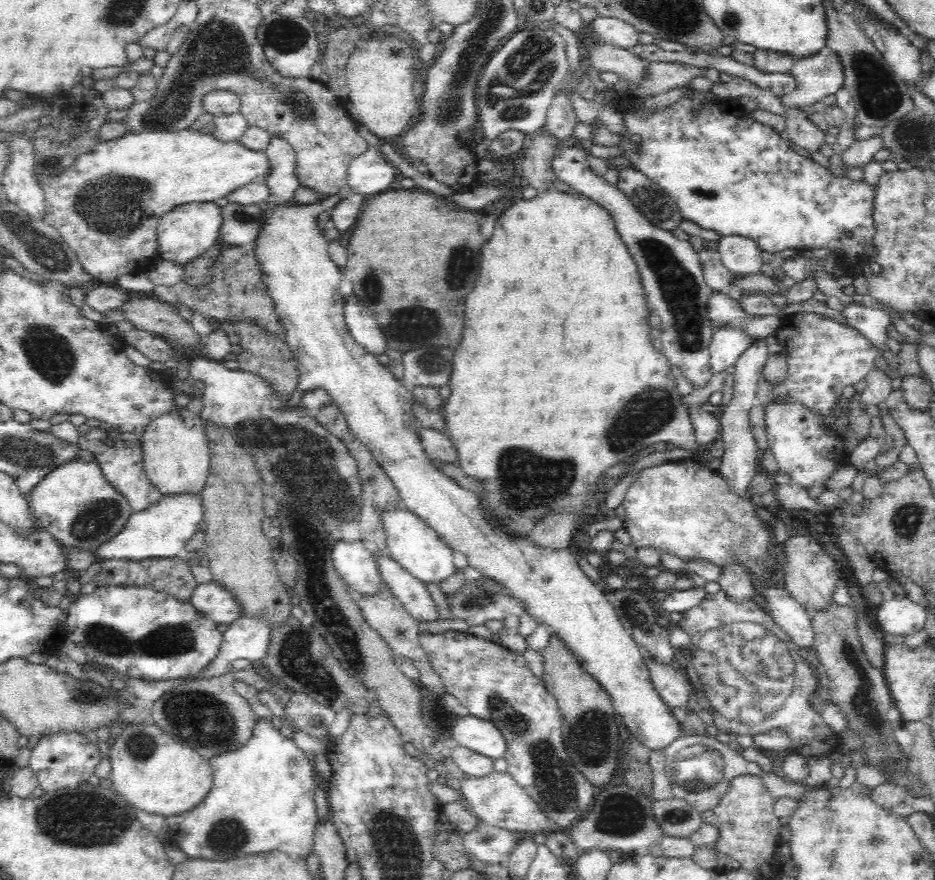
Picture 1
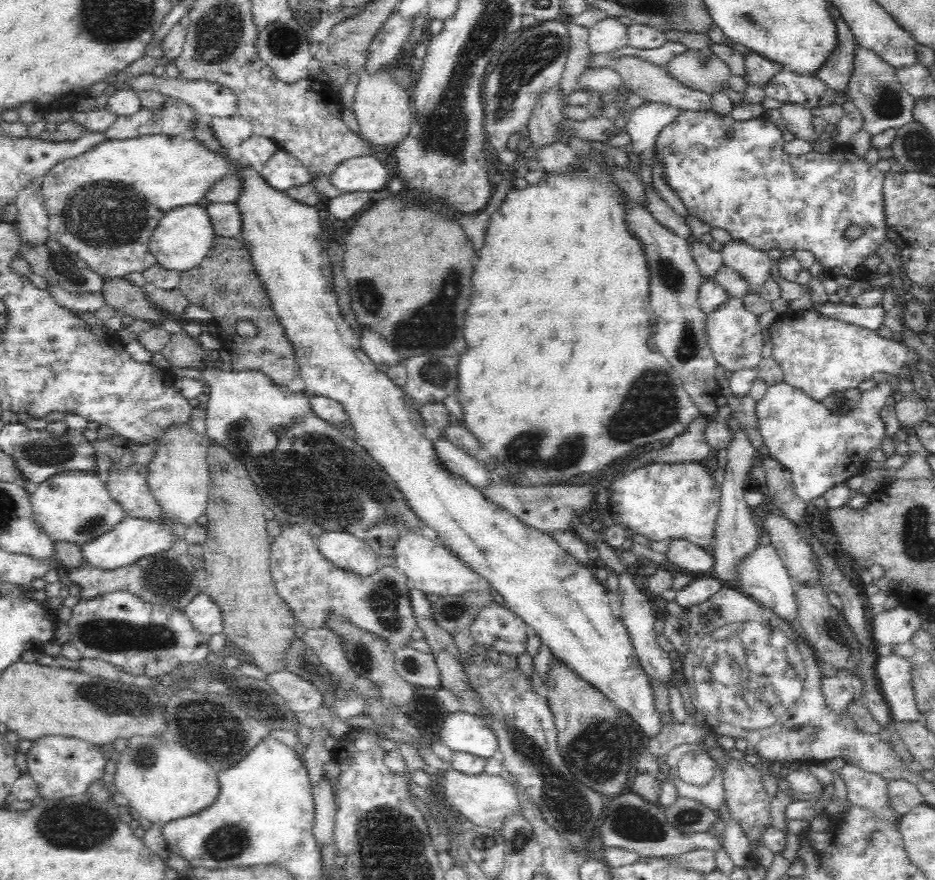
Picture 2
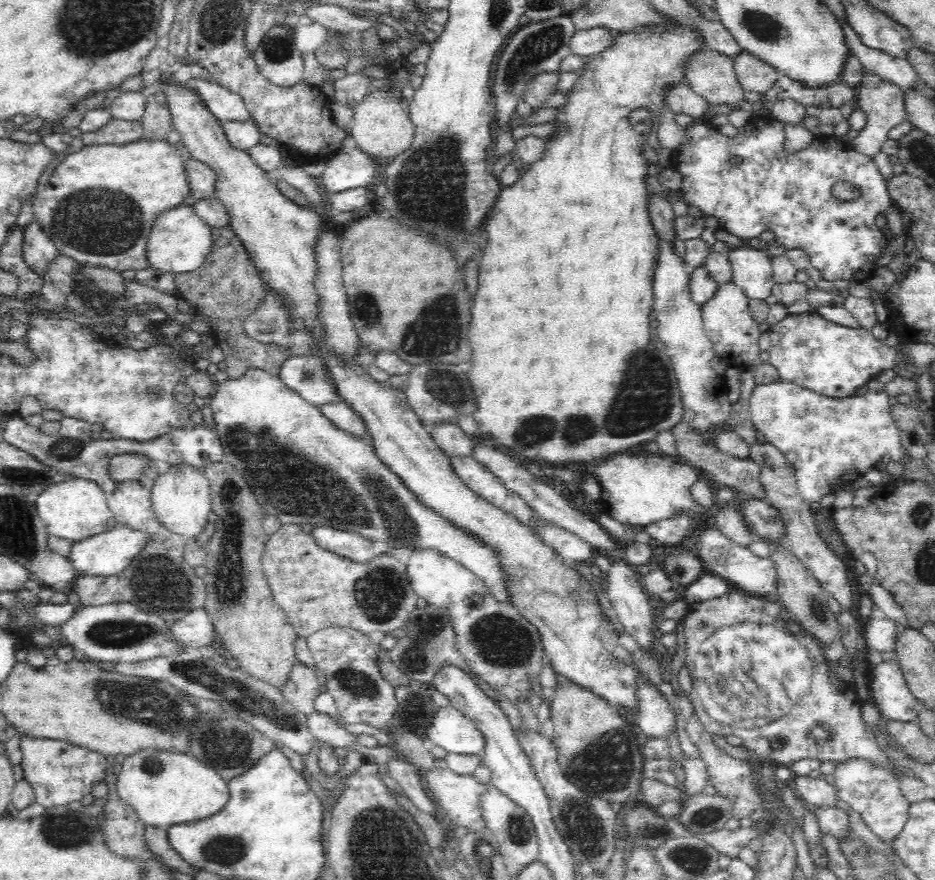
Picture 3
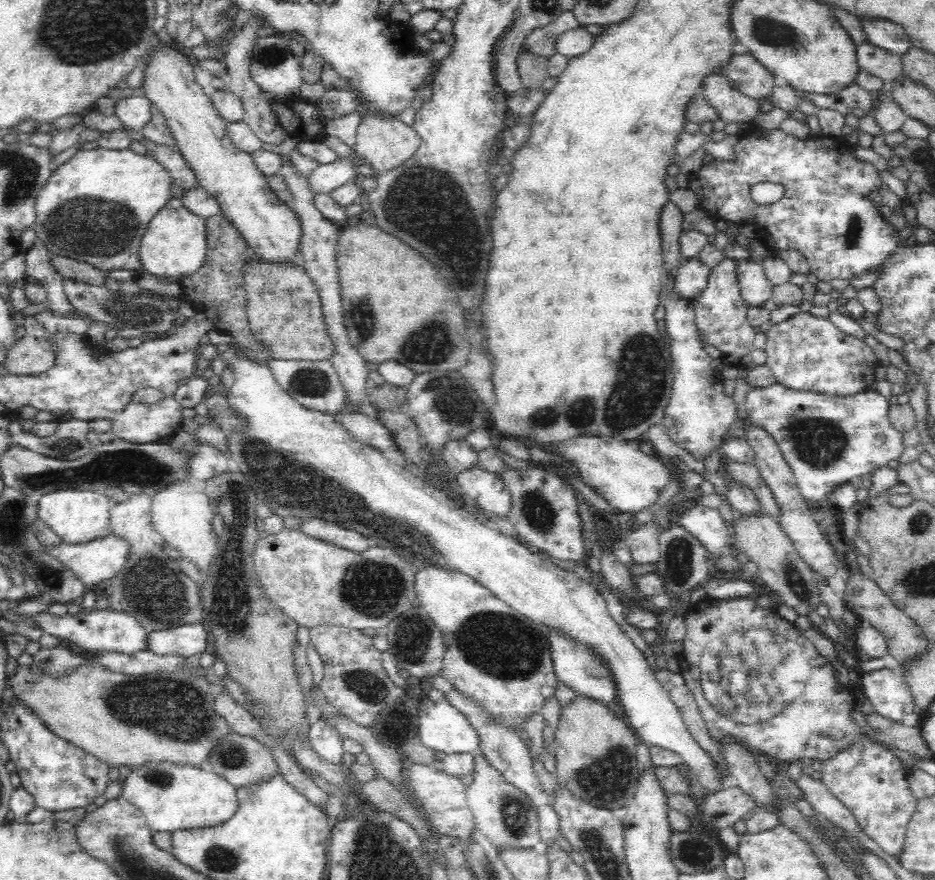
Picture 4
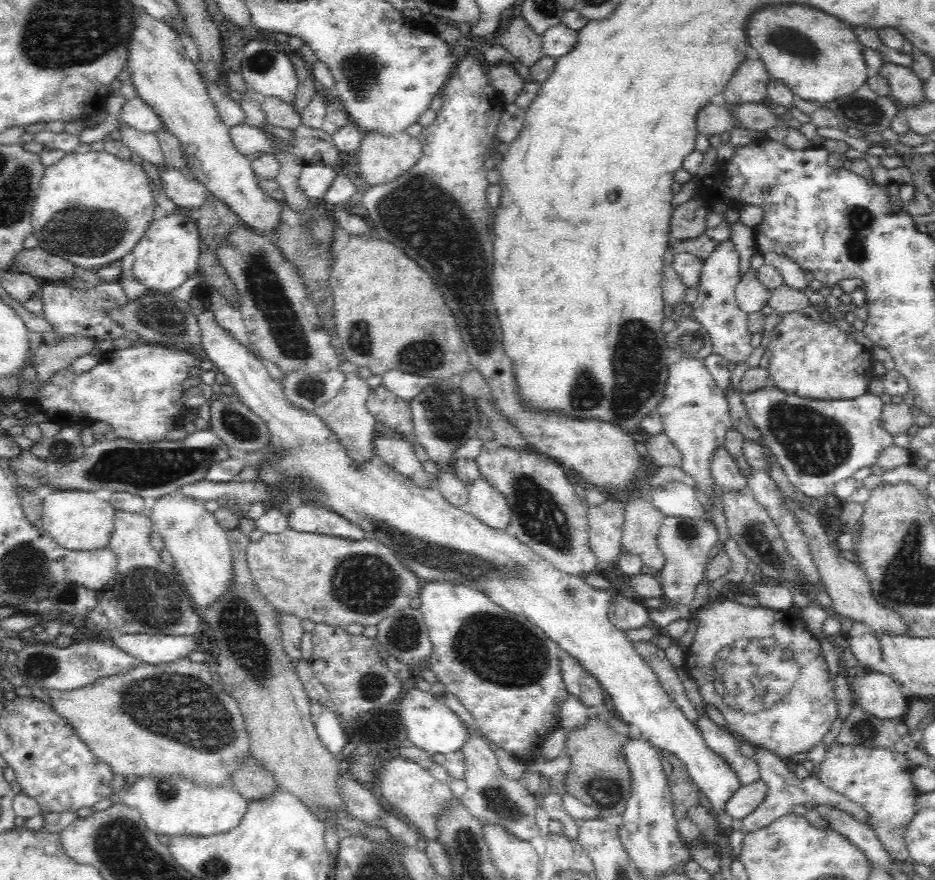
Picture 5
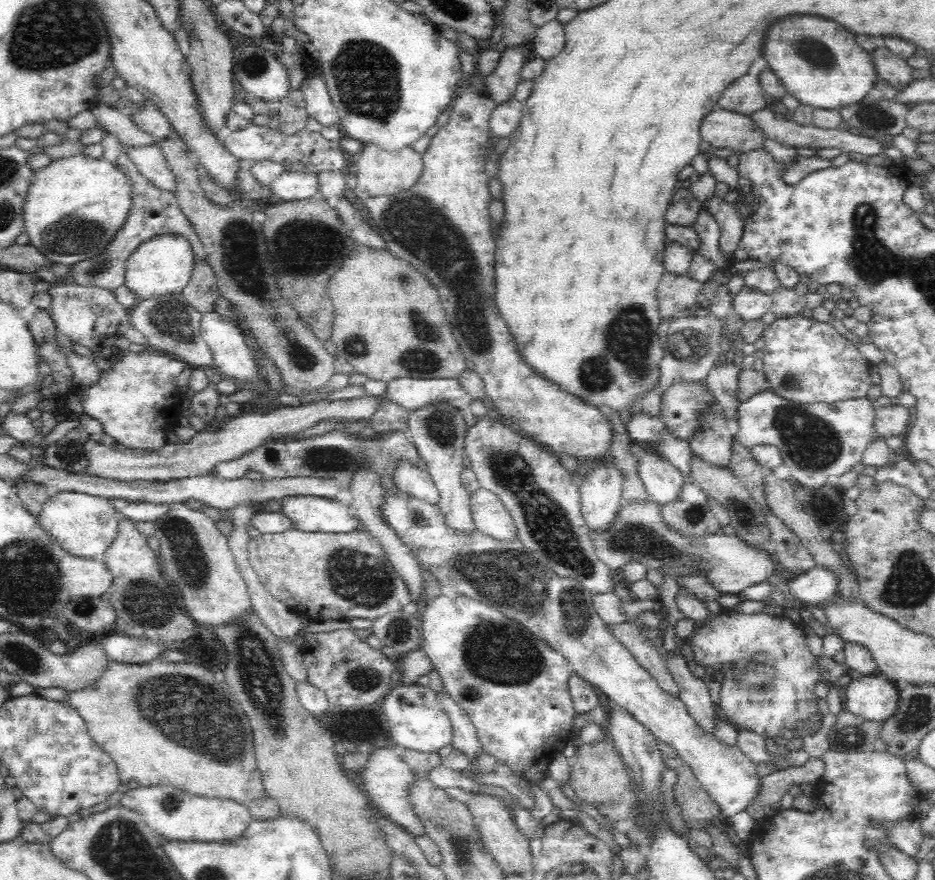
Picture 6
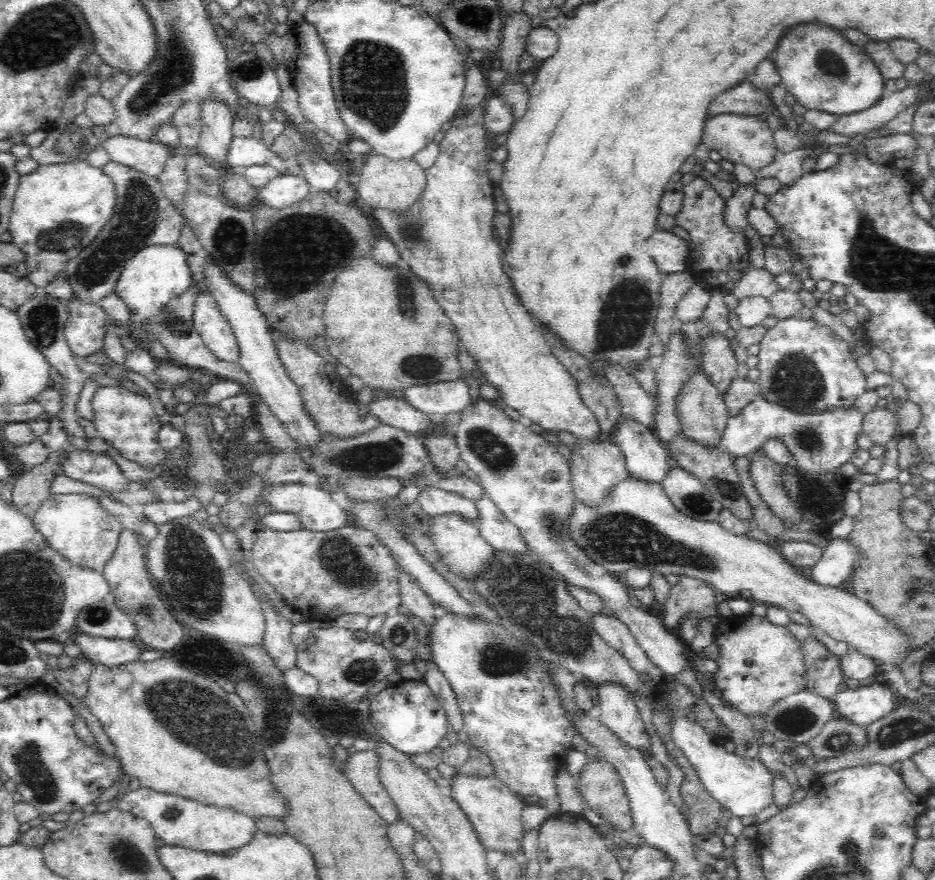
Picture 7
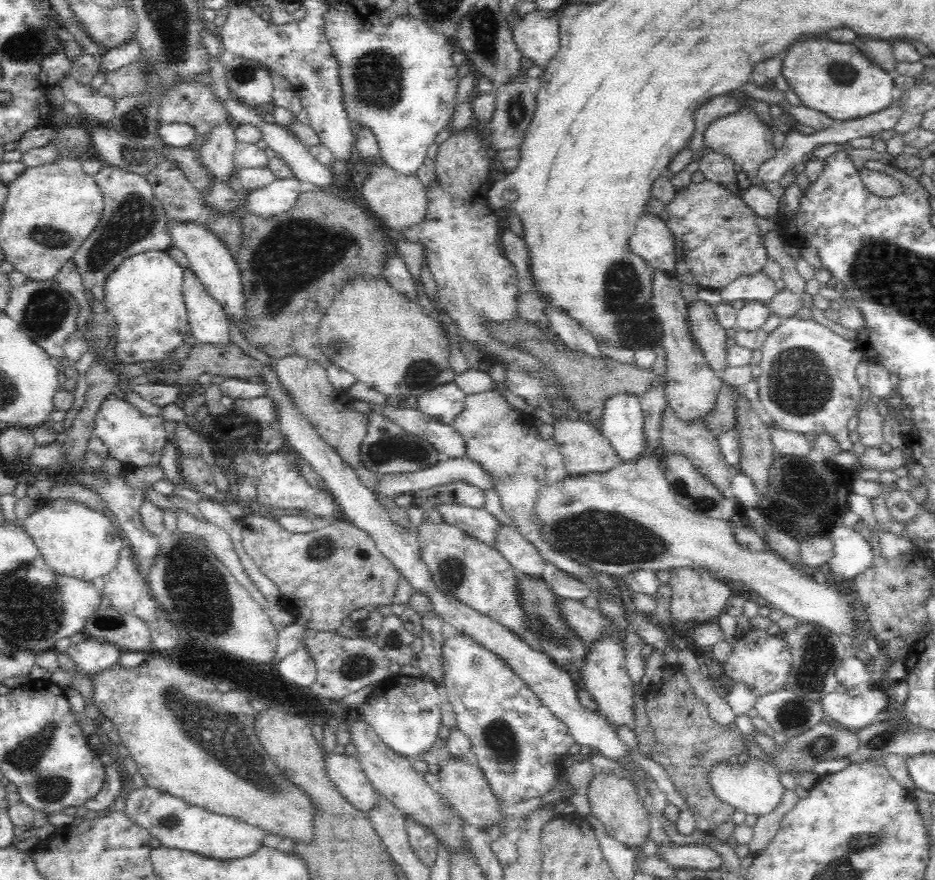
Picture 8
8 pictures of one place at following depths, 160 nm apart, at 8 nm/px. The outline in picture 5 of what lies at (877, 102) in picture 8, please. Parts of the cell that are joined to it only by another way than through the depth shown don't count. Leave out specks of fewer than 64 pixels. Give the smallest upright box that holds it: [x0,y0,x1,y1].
[748,6,872,104]

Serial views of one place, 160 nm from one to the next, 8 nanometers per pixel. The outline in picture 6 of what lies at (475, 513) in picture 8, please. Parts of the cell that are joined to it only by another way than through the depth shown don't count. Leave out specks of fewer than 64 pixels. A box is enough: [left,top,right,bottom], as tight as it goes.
[393,462,440,505]

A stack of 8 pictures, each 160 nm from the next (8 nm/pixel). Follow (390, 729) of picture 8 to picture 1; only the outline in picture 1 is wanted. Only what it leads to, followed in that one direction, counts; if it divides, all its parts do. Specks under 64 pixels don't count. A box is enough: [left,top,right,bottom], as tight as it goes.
[451,714,506,760]

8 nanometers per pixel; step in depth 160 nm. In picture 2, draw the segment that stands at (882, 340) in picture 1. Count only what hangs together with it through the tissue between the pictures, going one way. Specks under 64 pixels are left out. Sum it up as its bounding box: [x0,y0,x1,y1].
[812,301,885,331]

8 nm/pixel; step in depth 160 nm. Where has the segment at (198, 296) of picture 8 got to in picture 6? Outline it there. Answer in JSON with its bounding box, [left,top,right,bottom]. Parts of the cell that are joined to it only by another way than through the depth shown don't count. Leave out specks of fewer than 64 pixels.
[200,310,259,382]

